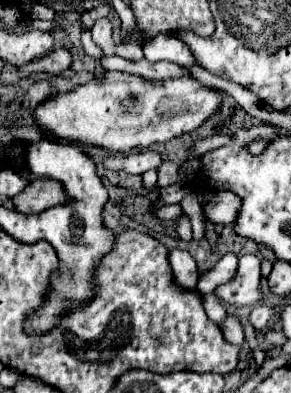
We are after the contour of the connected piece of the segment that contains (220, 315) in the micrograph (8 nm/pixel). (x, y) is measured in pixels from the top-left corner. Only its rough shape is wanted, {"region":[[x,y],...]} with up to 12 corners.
{"region":[[204,295],[210,321],[222,325],[228,317],[216,295]]}

